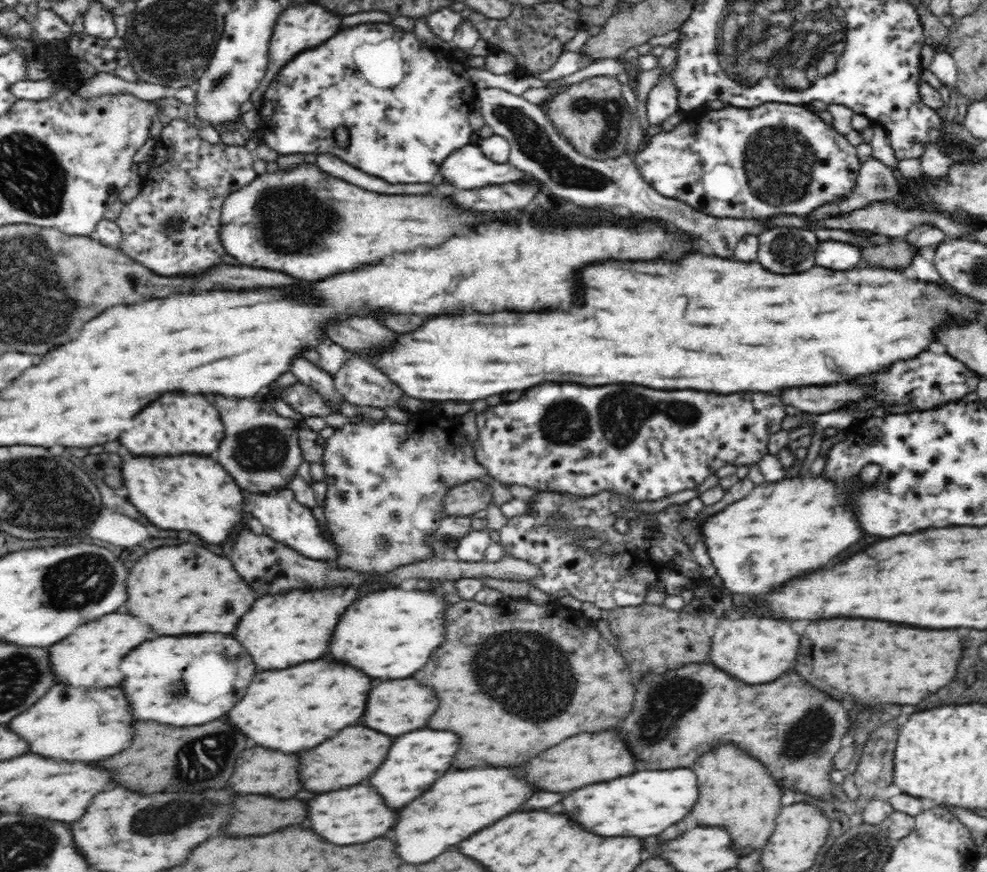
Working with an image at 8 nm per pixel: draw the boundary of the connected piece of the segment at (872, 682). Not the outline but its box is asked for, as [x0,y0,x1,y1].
[796,618,962,704]

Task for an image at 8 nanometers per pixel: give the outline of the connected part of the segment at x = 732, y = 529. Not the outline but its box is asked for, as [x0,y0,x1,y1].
[699,474,862,594]

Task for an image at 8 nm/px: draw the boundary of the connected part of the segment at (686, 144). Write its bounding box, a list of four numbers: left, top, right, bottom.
[633,102,860,218]

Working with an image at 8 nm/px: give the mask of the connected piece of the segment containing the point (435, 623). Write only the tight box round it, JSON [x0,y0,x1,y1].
[328,586,450,680]

